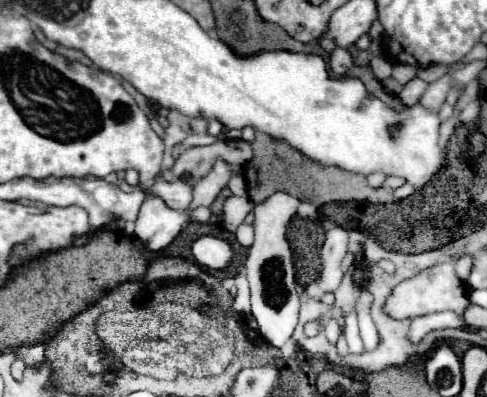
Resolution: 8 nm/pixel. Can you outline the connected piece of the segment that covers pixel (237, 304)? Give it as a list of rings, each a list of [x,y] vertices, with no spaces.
[[[240,273],[236,279],[236,287],[238,287],[238,295],[234,299],[232,309],[236,313],[250,313],[250,289],[248,289],[248,279],[244,277],[244,273]]]

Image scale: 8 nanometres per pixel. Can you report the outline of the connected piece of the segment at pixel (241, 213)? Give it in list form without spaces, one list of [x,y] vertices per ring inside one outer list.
[[[228,197],[224,201],[224,227],[228,231],[236,231],[236,227],[246,219],[246,215],[254,209],[252,201],[248,197]]]

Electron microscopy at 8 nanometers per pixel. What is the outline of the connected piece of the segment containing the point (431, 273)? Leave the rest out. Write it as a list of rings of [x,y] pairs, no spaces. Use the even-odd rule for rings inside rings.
[[[446,261],[446,263],[438,263],[432,265],[424,271],[420,271],[418,275],[402,281],[390,295],[390,299],[386,301],[386,309],[394,319],[406,319],[406,317],[418,317],[418,315],[428,315],[428,313],[436,313],[436,311],[456,311],[462,317],[462,311],[470,305],[468,295],[466,295],[466,287],[464,283],[458,279],[454,263]]]

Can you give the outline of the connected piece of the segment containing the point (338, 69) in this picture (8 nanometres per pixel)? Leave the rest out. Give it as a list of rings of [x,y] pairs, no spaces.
[[[340,47],[334,49],[328,67],[330,67],[332,77],[344,77],[344,75],[350,71],[350,67],[352,67],[352,57],[350,57],[350,53],[348,53],[346,49],[340,49]]]

